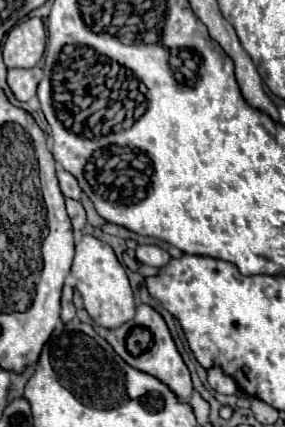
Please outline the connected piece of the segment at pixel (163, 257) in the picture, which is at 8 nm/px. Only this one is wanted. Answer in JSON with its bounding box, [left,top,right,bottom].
[137,245,169,267]

